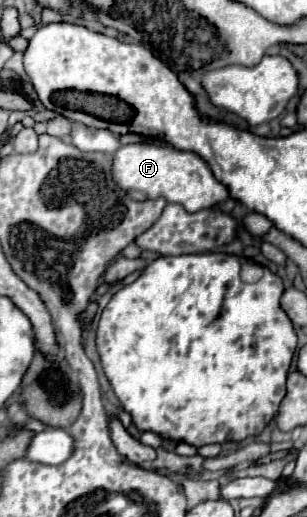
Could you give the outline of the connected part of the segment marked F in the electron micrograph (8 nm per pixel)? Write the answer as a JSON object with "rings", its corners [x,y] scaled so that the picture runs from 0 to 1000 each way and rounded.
{"rings":[[[401,280],[362,311],[362,346],[375,346],[375,358],[394,362],[414,381],[440,389],[466,385],[511,385],[531,381],[544,393],[583,393],[616,412],[681,404],[707,393],[726,393],[746,373],[713,354],[681,319],[622,292],[583,292],[557,280]]]}

